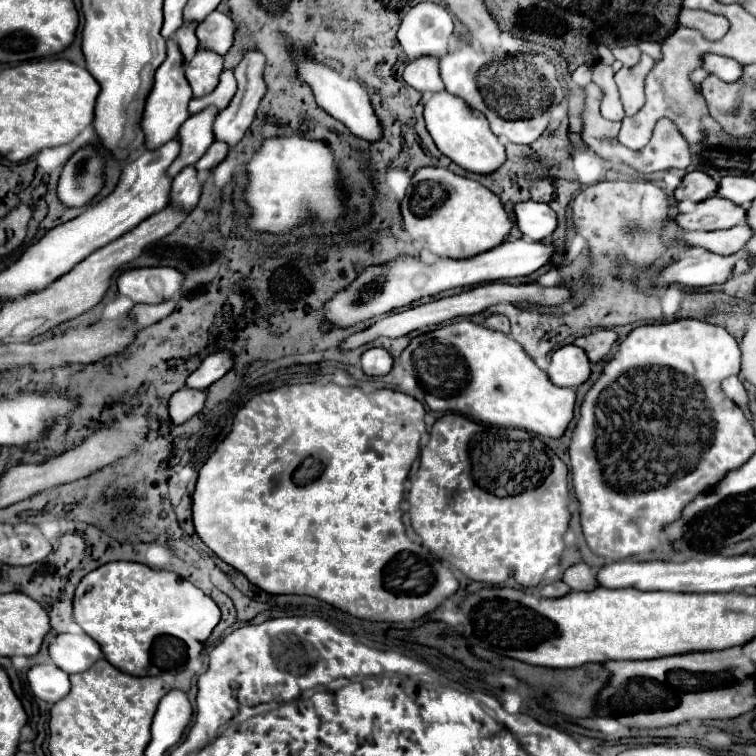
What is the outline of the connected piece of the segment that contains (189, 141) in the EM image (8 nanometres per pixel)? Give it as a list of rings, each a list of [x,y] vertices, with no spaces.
[[[207,108],[187,118],[187,122],[179,128],[177,140],[181,144],[181,152],[167,170],[169,178],[175,178],[183,168],[195,164],[205,154],[205,150],[215,142],[213,138],[213,118],[215,116],[217,116],[217,110]]]

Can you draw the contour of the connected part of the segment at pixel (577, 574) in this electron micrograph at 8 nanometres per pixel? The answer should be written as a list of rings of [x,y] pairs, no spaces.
[[[583,562],[573,564],[571,568],[565,570],[563,574],[563,582],[571,588],[571,590],[593,590],[597,586],[595,582],[595,574],[591,572],[591,568]]]

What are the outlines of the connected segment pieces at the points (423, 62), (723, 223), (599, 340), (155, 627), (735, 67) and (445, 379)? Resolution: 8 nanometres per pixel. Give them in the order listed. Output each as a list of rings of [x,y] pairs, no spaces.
[[[437,58],[411,60],[403,72],[403,80],[421,94],[435,94],[435,92],[445,90],[445,84],[439,76],[439,60]]]
[[[707,198],[687,214],[677,214],[675,224],[683,230],[721,230],[731,228],[745,220],[745,208],[725,200],[725,198]]]
[[[597,328],[591,334],[575,340],[575,344],[585,350],[585,354],[589,356],[589,360],[593,364],[601,362],[611,352],[615,342],[617,342],[617,334],[613,330],[605,330],[605,328]]]
[[[109,562],[109,564],[101,566],[101,568],[89,572],[89,574],[79,582],[79,586],[77,586],[77,590],[75,590],[75,600],[73,600],[73,604],[75,604],[75,620],[77,620],[77,624],[101,646],[105,658],[107,658],[113,666],[117,666],[121,672],[127,672],[127,674],[131,674],[131,676],[159,676],[159,674],[163,674],[163,672],[183,670],[189,660],[193,660],[193,658],[199,656],[199,652],[203,650],[203,642],[209,638],[209,634],[213,632],[213,628],[217,626],[217,622],[219,622],[219,618],[221,618],[221,612],[219,612],[217,604],[215,604],[207,594],[203,594],[199,588],[195,588],[189,580],[177,576],[175,572],[153,570],[153,568],[149,568],[149,566],[145,566],[145,564],[137,564],[137,562]]]
[[[707,54],[703,58],[703,68],[725,82],[737,82],[743,76],[743,64],[733,58],[727,58],[727,56]]]
[[[467,320],[413,338],[401,364],[419,380],[425,402],[435,412],[457,412],[483,426],[521,428],[553,440],[563,436],[575,416],[573,388],[555,386],[513,338]]]

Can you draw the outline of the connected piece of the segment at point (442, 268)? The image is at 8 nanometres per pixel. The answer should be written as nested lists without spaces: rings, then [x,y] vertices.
[[[515,240],[515,242],[503,242],[501,246],[479,254],[477,258],[469,260],[437,260],[435,264],[425,264],[419,258],[403,256],[393,262],[387,262],[383,266],[367,268],[363,274],[359,274],[353,284],[345,290],[339,290],[333,300],[325,304],[325,316],[331,324],[347,328],[361,320],[367,320],[377,314],[385,314],[393,308],[407,306],[423,296],[435,296],[449,288],[463,288],[463,286],[475,286],[481,282],[495,282],[503,278],[487,278],[487,276],[529,276],[531,272],[539,270],[547,262],[551,262],[555,254],[553,242],[533,242],[533,240]]]

